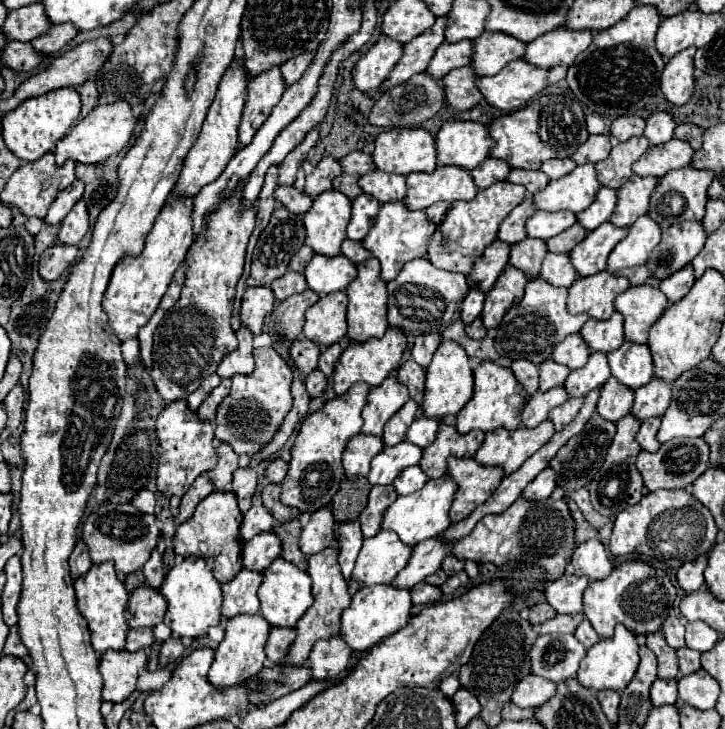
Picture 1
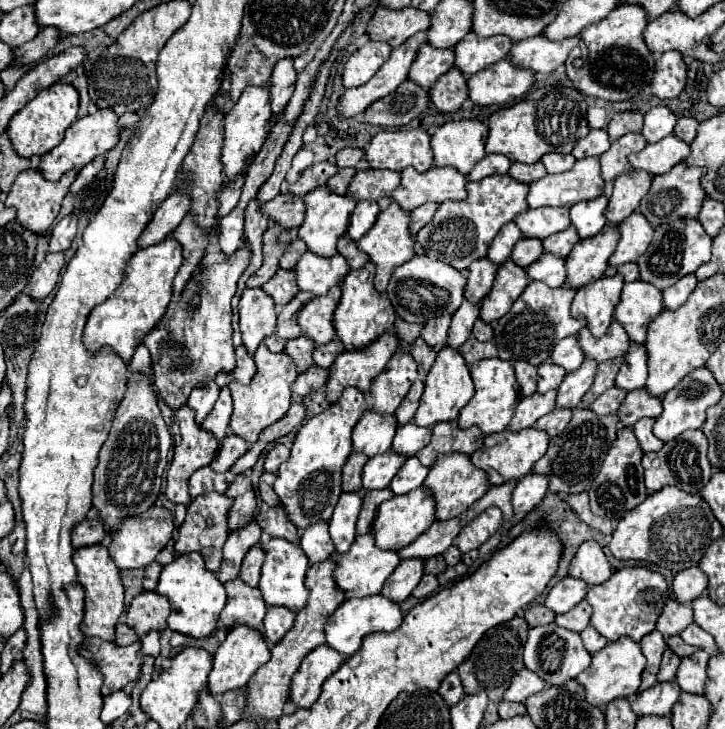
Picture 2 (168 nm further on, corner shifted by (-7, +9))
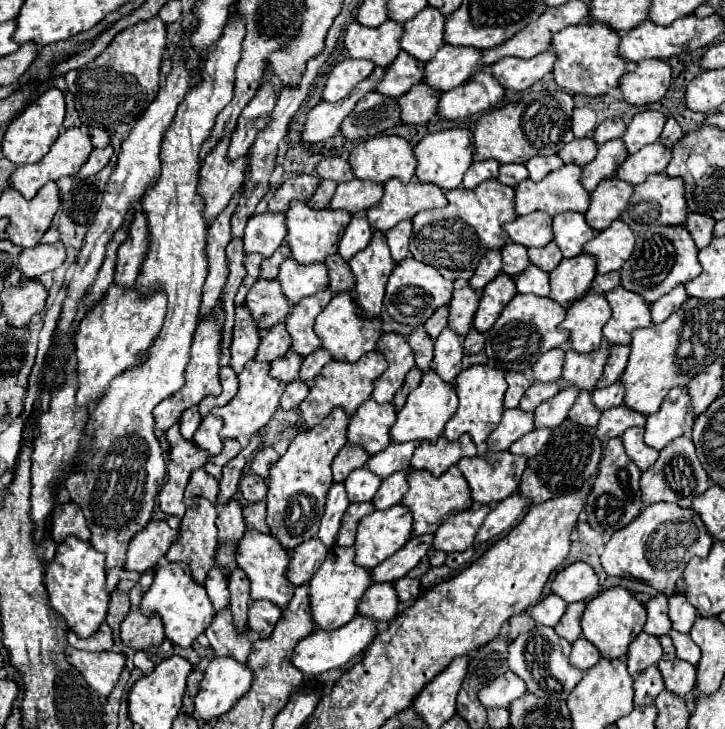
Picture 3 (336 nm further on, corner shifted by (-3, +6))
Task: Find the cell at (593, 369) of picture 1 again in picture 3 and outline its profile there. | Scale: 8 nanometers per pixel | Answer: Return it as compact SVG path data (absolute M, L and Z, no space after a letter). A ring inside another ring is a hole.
M565 387L555 397L543 401L535 409L535 427L555 429L559 423L563 423L567 419L567 415L569 415L569 409L573 407L577 395L579 395L579 389Z

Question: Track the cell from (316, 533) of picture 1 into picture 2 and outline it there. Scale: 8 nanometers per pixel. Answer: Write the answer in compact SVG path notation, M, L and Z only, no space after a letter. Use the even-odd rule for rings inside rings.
M319 522L319 524L313 524L311 528L303 530L301 548L303 548L303 552L307 554L307 558L309 558L311 564L329 560L331 554L335 552L335 548L333 548L329 530L327 530L327 522L325 522L325 524Z

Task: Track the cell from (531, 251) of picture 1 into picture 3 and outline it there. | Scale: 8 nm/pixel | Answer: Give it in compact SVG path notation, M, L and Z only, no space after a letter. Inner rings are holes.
M519 243L505 245L501 249L501 255L503 255L503 273L507 273L511 277L517 277L523 269L527 269L531 265L527 249Z

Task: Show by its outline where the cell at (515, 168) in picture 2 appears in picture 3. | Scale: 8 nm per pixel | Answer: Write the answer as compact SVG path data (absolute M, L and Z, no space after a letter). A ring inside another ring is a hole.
M501 165L499 167L499 181L503 185L509 185L509 187L515 187L517 183L521 183L523 179L529 177L529 171L525 165Z

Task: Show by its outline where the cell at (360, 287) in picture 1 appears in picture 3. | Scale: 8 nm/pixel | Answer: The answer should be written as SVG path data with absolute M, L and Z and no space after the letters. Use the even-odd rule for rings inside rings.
M341 291L339 295L333 295L331 303L317 315L315 319L315 333L319 333L323 347L333 355L337 361L357 361L361 359L367 351L373 351L379 337L383 335L383 319L365 319L359 313L359 307L355 299L351 297L351 291Z

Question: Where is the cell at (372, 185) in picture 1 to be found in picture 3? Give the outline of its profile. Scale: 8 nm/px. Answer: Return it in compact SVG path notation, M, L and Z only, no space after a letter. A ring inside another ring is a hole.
M353 179L353 181L341 183L337 187L329 207L345 209L351 215L355 215L355 213L363 213L369 207L373 207L375 203L379 203L381 197L383 197L383 185L381 183Z

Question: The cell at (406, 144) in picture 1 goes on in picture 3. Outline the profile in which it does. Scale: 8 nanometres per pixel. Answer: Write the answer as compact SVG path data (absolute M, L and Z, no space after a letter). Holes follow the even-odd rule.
M381 135L359 143L351 151L349 163L357 179L369 179L375 183L385 183L391 177L407 183L417 169L413 147L407 139L397 135Z

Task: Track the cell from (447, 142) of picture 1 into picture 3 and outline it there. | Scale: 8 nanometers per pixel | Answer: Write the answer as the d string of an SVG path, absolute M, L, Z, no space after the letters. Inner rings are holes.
M467 127L443 129L425 135L413 149L417 157L417 177L421 183L435 183L441 189L457 189L469 165L473 163L473 133Z

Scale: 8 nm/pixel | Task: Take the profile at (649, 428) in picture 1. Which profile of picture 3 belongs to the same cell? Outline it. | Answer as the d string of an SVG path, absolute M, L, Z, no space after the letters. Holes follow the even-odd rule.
M631 427L629 431L623 433L623 445L625 445L625 451L627 455L635 461L635 465L645 471L647 467L651 467L659 455L657 449L653 447L647 447L645 441L643 441L643 427Z

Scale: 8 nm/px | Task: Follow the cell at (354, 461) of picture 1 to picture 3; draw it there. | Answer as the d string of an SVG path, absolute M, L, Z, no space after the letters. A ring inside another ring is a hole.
M367 399L355 415L349 419L349 443L363 447L369 455L383 451L391 443L391 425L395 423L397 413L391 403L379 405L373 399Z

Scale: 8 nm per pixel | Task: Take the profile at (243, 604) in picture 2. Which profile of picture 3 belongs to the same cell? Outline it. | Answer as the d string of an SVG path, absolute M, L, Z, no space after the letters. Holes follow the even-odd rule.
M221 609L211 627L205 631L207 639L209 639L209 645L213 647L215 651L215 657L219 655L235 655L235 659L239 661L247 661L249 653L251 653L251 647L253 647L253 639L251 639L251 631L245 629L245 631L239 631L233 623L233 615L231 615L231 609Z

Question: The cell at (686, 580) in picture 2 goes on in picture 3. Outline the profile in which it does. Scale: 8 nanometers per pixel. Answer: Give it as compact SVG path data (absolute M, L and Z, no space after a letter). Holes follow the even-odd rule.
M675 591L673 595L669 595L669 617L673 621L673 629L689 633L691 625L697 619L697 609L687 601L685 593Z

